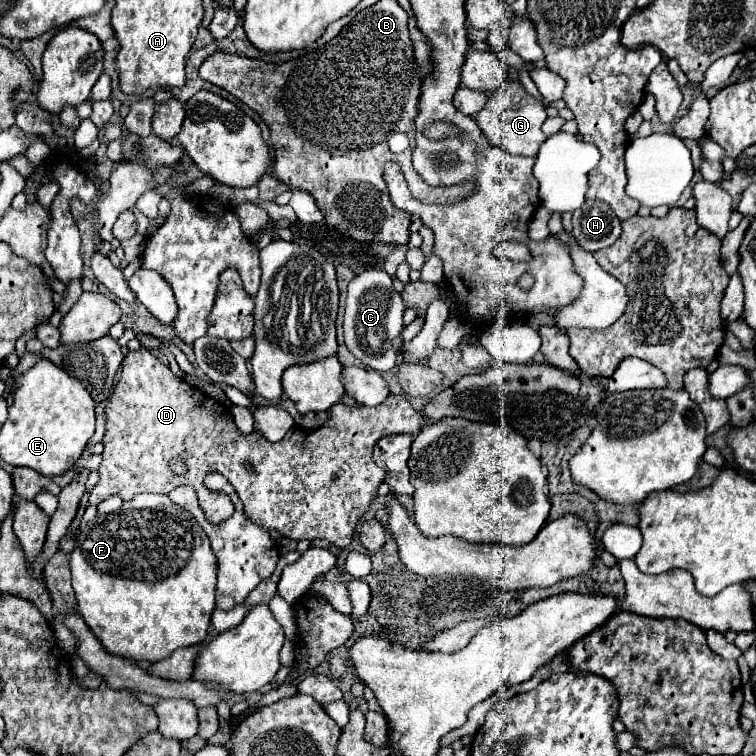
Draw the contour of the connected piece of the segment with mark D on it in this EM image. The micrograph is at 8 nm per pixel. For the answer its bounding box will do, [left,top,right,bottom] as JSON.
[89,347,425,549]

